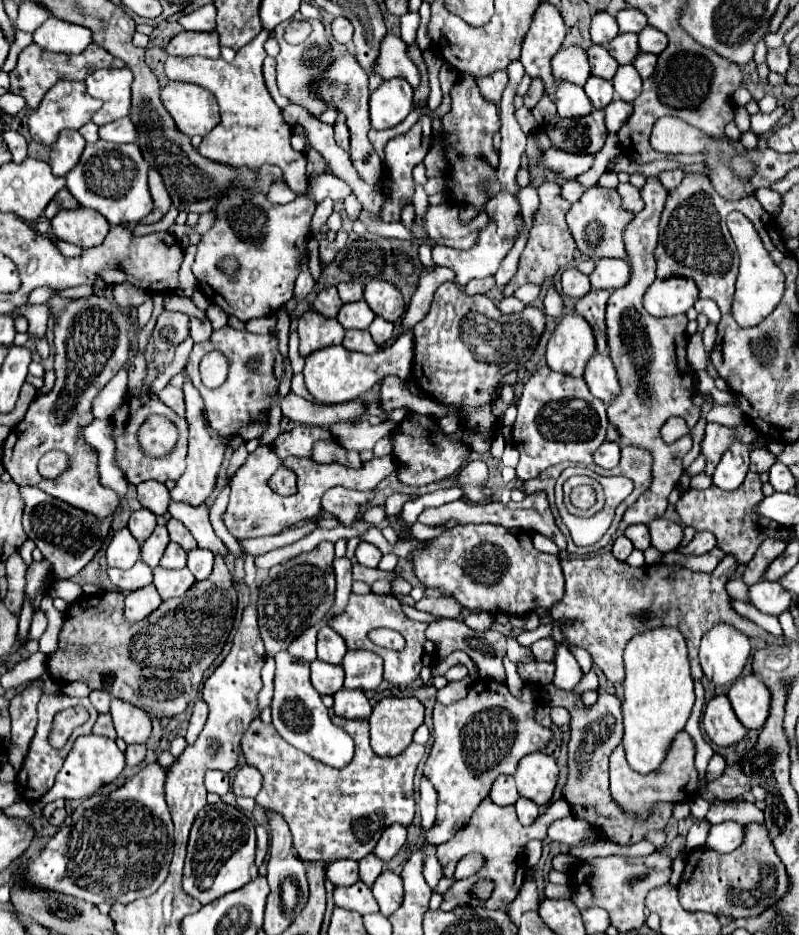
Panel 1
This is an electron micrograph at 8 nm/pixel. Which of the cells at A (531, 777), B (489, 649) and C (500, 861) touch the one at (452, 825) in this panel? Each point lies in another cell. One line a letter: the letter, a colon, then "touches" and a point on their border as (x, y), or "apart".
A: touches (523, 757)
B: touches (497, 680)
C: touches (465, 825)

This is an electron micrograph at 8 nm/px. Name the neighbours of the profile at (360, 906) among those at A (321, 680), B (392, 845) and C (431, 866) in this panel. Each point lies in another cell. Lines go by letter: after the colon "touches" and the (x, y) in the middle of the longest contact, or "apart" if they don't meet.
A: apart
B: apart
C: apart

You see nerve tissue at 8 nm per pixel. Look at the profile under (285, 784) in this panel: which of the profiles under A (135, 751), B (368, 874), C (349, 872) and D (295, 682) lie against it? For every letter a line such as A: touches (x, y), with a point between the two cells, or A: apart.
A: apart
B: touches (365, 855)
C: touches (342, 858)
D: touches (328, 764)

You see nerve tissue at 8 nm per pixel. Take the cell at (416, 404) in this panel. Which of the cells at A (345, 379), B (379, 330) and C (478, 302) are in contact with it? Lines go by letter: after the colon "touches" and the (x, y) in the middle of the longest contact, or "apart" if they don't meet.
A: touches (393, 375)
B: apart
C: touches (437, 401)

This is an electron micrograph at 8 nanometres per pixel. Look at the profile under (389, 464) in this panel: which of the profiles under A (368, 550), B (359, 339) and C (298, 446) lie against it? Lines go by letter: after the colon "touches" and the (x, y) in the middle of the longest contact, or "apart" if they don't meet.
A: apart
B: apart
C: touches (289, 455)

